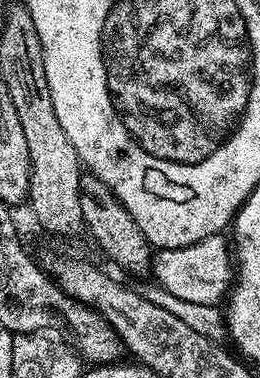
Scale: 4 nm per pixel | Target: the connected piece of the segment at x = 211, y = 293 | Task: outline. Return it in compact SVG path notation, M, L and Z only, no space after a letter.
M224 234L206 236L206 240L198 240L198 244L186 248L156 250L151 255L150 266L151 262L154 282L180 300L219 307L232 289L234 250Z

